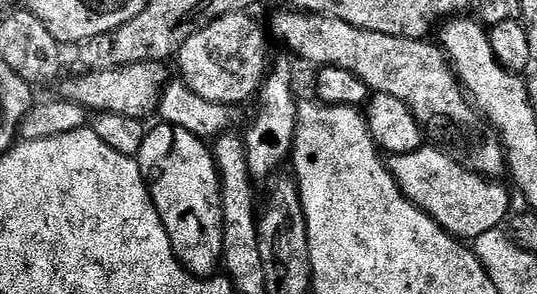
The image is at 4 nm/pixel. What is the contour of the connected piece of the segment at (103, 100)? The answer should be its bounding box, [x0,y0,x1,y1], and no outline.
[60,61,169,119]

